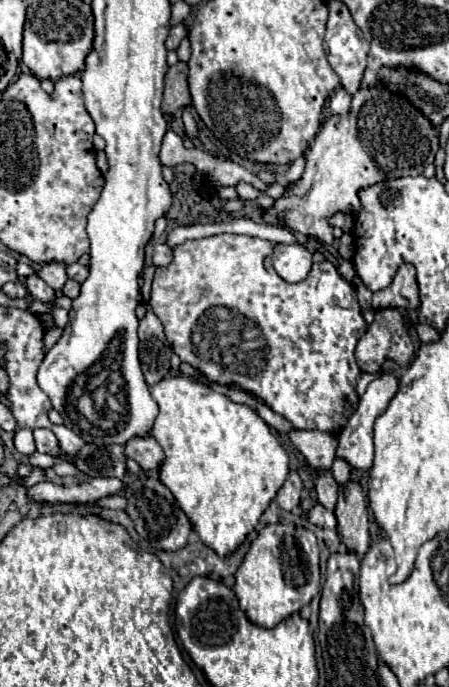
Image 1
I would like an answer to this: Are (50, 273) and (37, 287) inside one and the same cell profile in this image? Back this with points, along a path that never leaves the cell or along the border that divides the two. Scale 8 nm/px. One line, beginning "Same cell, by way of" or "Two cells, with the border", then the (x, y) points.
Two cells, with the border (38, 273), (38, 276), (57, 293)

